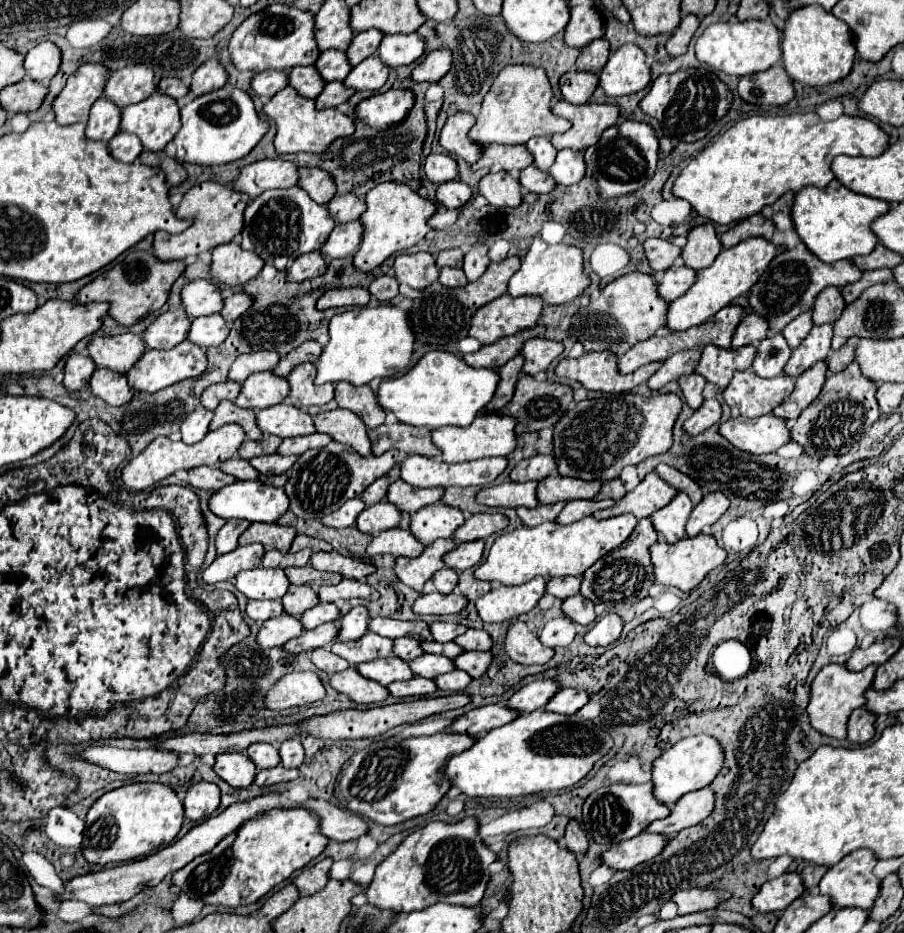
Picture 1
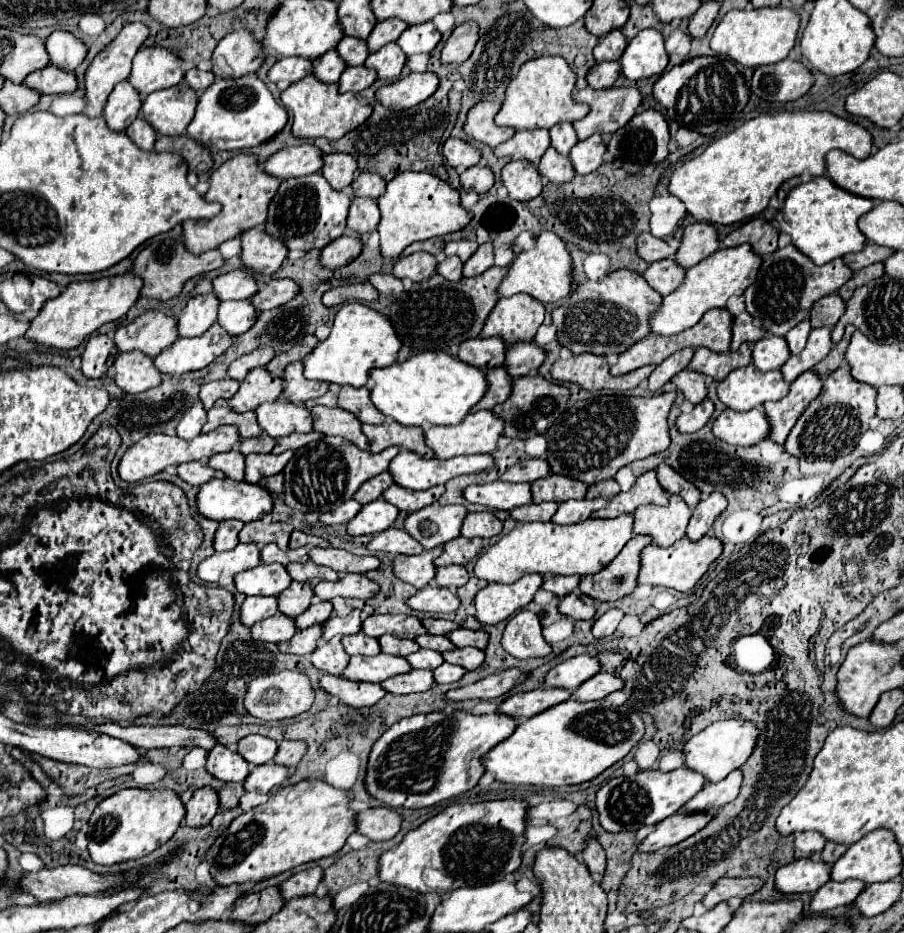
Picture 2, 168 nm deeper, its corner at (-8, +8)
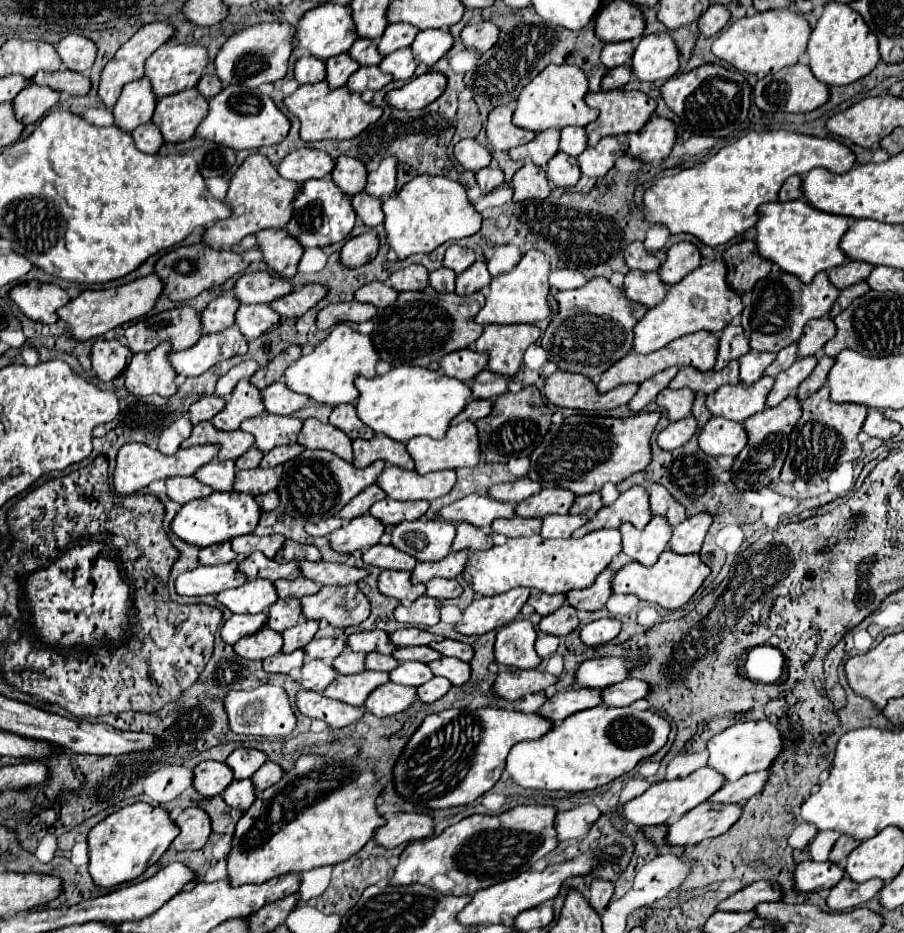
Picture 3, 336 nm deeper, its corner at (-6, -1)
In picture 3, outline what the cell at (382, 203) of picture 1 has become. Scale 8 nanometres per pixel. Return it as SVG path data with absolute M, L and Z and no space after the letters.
M420 175L408 181L396 193L396 197L388 197L386 201L382 201L382 211L386 215L384 229L388 247L396 253L398 259L406 259L408 255L412 255L408 251L432 253L446 241L456 241L478 233L482 223L482 217L468 201L466 187L462 183L432 175Z

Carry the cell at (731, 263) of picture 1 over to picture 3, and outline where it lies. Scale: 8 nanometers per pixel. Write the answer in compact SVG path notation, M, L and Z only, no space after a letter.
M708 261L688 273L682 281L674 283L668 289L666 299L660 305L648 309L648 313L636 323L634 351L652 353L682 335L696 333L702 329L712 331L716 335L722 333L722 329L732 321L732 317L742 313L742 295L728 285L726 273L728 271L724 261Z

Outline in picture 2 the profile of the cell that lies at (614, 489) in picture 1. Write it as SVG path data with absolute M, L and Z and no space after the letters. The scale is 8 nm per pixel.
M604 480L600 484L592 484L586 492L586 498L614 498L620 492L620 486L614 480Z

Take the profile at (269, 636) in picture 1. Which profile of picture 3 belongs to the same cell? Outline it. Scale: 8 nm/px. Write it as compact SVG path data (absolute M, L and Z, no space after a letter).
M262 627L258 633L250 637L242 637L242 641L234 645L234 649L240 657L246 657L246 659L266 659L274 653L280 653L282 643L284 639L278 631L272 631L270 627Z

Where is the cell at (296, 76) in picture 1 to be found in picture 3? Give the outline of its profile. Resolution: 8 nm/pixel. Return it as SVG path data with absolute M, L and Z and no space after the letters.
M346 53L338 55L338 57L330 57L326 61L326 83L330 85L330 89L338 89L344 87L348 77L358 69L358 63L352 61Z

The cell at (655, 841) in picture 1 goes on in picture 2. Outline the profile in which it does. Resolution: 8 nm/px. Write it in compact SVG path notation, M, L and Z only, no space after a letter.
M678 812L666 820L662 820L658 824L658 828L638 844L638 850L656 852L660 848L674 846L674 844L686 840L688 836L696 834L698 830L702 830L714 816L716 816L716 812L704 812L704 814Z

